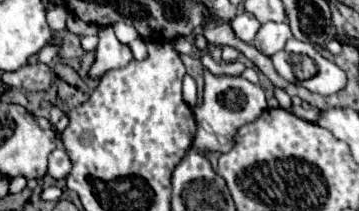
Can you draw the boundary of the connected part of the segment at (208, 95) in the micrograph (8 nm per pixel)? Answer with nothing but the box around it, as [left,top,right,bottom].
[193,73,267,153]

